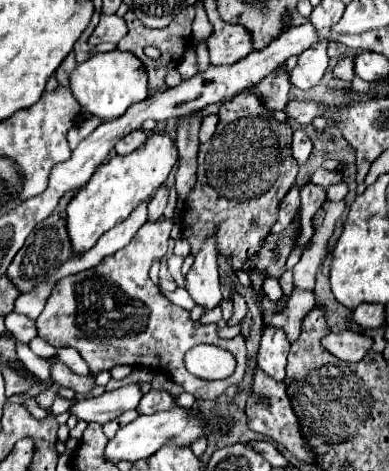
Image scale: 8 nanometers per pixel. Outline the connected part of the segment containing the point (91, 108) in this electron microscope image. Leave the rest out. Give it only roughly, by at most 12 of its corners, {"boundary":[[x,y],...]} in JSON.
{"boundary":[[133,53],[93,55],[71,73],[71,91],[101,119],[149,95]]}

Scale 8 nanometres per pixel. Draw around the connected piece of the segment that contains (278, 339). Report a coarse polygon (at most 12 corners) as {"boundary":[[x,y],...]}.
{"boundary":[[263,323],[257,365],[275,381],[285,379],[289,339]]}

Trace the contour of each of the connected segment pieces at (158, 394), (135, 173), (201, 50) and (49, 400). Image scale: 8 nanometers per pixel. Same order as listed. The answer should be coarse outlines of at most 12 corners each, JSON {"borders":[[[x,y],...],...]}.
{"borders":[[[151,389],[139,403],[141,413],[179,407],[169,391]],[[153,131],[113,155],[67,205],[75,253],[89,251],[153,193],[167,207],[177,143]],[[205,39],[195,43],[199,71],[209,65],[209,51]],[[54,384],[36,396],[37,403],[50,410],[60,386]]]}

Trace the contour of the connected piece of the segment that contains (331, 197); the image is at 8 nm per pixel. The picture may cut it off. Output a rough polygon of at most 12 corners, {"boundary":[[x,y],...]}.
{"boundary":[[341,182],[327,189],[327,201],[344,199],[348,186]]}

